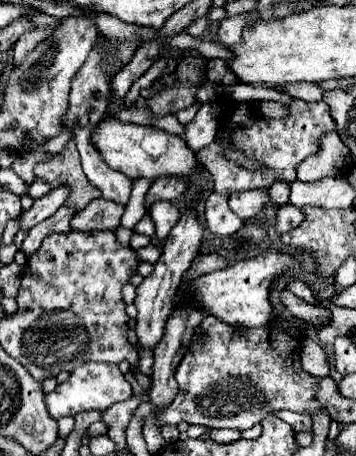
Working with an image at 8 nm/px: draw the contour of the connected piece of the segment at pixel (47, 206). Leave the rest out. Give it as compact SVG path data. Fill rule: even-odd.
M61 186L61 188L51 190L47 196L35 200L29 210L21 212L21 216L19 216L19 228L21 230L29 230L35 224L39 224L39 222L47 220L49 216L53 216L59 210L59 206L65 202L67 194L69 194L69 188Z

